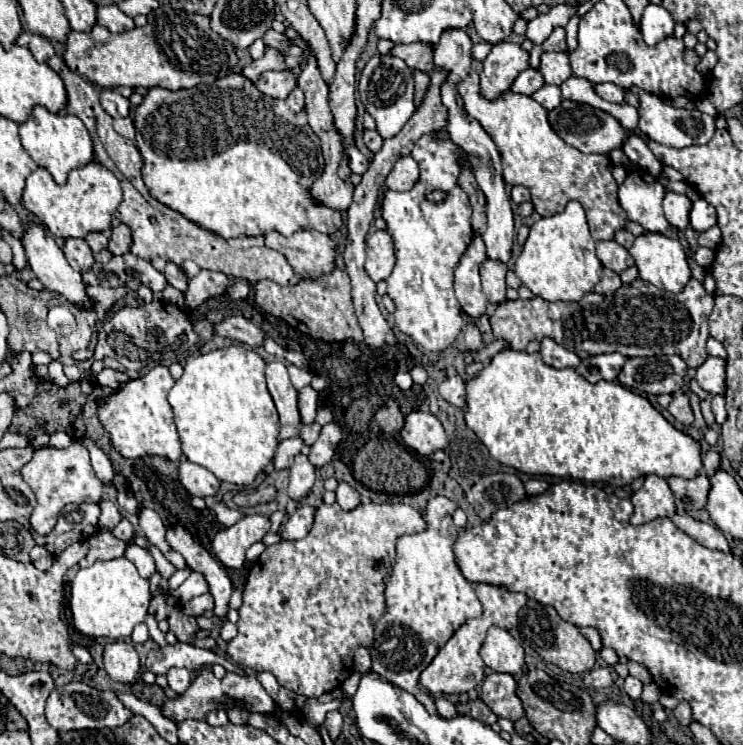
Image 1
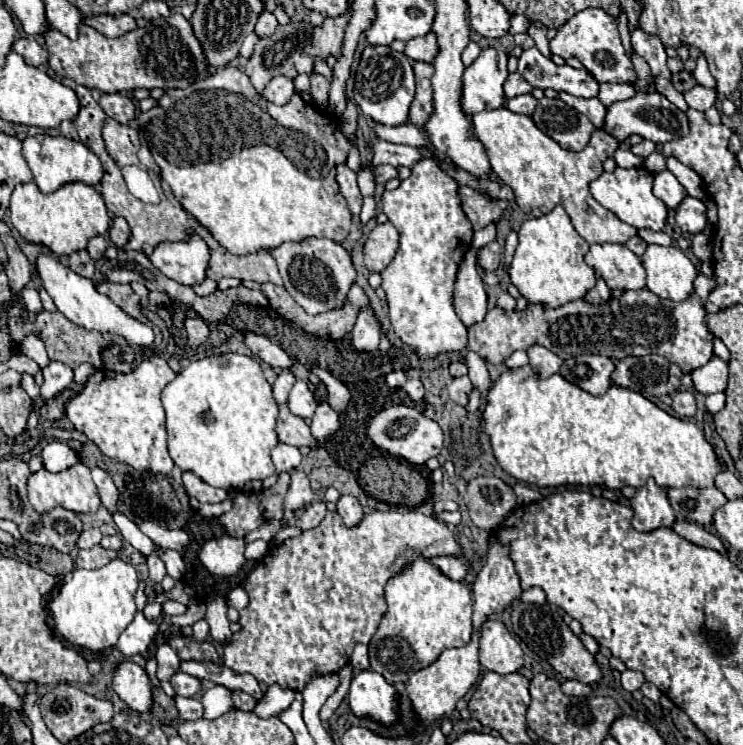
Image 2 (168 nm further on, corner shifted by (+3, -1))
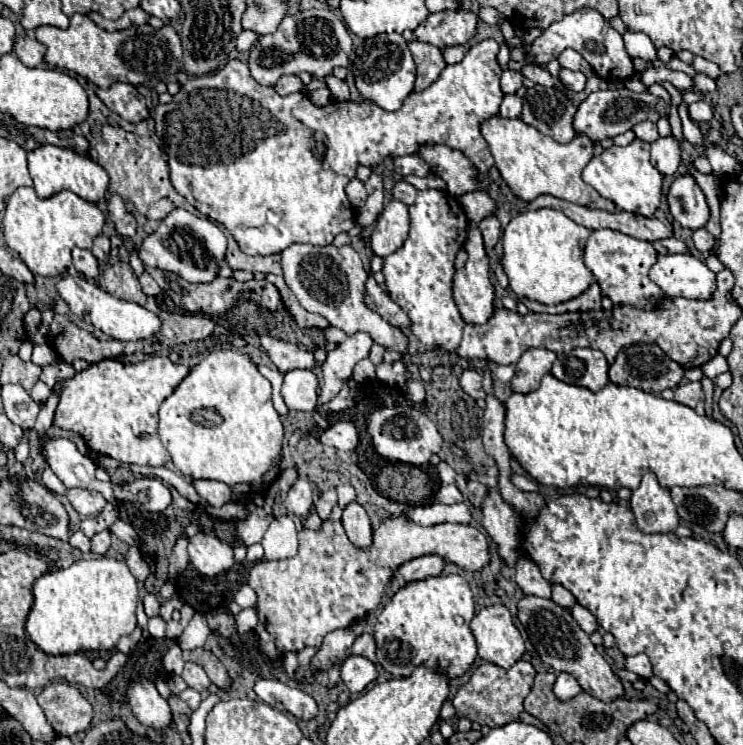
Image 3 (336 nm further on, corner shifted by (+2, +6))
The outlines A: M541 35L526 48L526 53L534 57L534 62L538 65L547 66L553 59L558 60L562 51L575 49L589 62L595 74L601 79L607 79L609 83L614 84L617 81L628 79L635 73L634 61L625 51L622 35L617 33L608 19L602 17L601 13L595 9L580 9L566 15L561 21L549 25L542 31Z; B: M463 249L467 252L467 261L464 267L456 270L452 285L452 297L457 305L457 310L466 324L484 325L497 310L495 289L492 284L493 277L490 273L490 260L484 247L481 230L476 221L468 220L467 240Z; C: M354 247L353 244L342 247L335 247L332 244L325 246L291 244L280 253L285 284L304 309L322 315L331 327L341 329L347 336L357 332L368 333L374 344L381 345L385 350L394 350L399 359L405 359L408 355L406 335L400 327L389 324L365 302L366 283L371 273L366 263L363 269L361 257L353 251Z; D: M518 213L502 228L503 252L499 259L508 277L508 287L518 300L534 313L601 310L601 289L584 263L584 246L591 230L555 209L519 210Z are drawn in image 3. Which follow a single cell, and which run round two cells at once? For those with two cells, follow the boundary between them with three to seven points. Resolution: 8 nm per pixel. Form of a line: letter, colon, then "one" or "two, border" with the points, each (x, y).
A: one
B: one
C: one
D: two, border (593, 281), (577, 296), (556, 304), (550, 305), (530, 299), (522, 300)

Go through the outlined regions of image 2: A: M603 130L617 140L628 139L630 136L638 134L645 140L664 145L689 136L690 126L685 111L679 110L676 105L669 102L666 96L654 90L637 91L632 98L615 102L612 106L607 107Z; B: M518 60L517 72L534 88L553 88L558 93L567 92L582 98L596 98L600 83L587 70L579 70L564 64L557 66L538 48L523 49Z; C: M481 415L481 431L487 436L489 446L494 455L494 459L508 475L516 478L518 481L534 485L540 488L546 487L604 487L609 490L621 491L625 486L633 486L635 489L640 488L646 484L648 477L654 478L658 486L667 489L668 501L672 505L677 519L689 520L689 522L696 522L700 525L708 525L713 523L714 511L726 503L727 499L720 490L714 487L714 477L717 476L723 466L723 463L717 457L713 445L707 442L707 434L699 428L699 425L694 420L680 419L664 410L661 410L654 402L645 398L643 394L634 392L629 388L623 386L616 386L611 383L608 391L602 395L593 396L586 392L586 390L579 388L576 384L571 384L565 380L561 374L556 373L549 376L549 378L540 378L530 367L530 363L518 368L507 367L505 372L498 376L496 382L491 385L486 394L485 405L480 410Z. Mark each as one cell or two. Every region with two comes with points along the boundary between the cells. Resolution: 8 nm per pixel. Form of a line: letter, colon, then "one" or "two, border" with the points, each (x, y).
A: one
B: one
C: two, border (712, 485), (706, 487), (682, 486), (666, 488)

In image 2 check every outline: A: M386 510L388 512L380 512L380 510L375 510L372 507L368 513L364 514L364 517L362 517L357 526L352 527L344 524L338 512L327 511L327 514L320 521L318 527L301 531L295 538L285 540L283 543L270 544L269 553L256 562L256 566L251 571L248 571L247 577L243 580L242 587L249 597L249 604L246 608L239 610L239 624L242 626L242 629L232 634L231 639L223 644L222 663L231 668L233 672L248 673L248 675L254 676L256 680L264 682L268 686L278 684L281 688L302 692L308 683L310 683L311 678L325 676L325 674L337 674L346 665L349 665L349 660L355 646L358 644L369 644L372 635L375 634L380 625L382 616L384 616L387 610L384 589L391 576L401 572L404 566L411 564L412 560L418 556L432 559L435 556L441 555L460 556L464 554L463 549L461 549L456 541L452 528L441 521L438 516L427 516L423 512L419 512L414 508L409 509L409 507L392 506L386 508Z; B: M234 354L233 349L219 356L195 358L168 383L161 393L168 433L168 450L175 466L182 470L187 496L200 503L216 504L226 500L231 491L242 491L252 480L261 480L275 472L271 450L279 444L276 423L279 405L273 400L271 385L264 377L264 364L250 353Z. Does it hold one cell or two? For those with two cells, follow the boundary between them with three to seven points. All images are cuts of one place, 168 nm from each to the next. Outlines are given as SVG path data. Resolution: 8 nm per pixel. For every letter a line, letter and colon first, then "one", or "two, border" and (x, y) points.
A: one
B: two, border (182, 471), (193, 471), (207, 483), (226, 489), (229, 492)

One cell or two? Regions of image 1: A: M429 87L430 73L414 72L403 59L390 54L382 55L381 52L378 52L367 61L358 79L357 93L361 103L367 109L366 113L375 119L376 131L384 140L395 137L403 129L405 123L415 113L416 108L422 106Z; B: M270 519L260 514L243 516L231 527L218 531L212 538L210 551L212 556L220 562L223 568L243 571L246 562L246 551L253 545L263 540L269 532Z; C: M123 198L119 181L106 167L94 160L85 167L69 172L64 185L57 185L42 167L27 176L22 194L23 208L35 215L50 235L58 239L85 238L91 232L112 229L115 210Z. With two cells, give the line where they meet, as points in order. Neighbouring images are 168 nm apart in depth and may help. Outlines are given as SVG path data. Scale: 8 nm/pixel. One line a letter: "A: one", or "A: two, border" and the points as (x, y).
A: two, border (414, 72), (413, 104), (416, 107)
B: one
C: one

